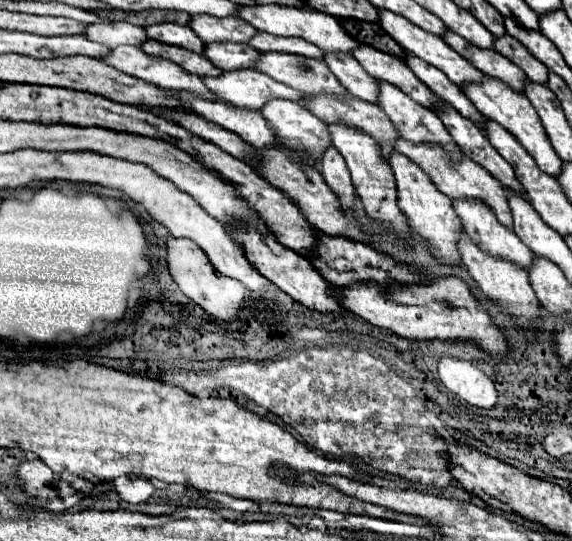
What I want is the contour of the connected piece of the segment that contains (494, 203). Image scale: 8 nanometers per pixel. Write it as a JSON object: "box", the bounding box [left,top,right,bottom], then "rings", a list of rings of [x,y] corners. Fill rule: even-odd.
{"box":[396,139,512,229],"rings":[[[406,139],[396,141],[396,151],[406,155],[410,161],[414,161],[430,177],[430,181],[436,185],[438,191],[442,191],[450,199],[478,199],[478,201],[482,201],[484,205],[488,205],[494,211],[496,219],[504,227],[512,229],[512,213],[510,213],[510,207],[508,207],[506,189],[484,167],[480,167],[472,159],[460,159],[456,165],[452,165],[450,159],[446,159],[446,151],[442,151],[442,147],[436,147],[436,145],[430,147],[430,145],[422,145],[422,143],[414,145]]]}

